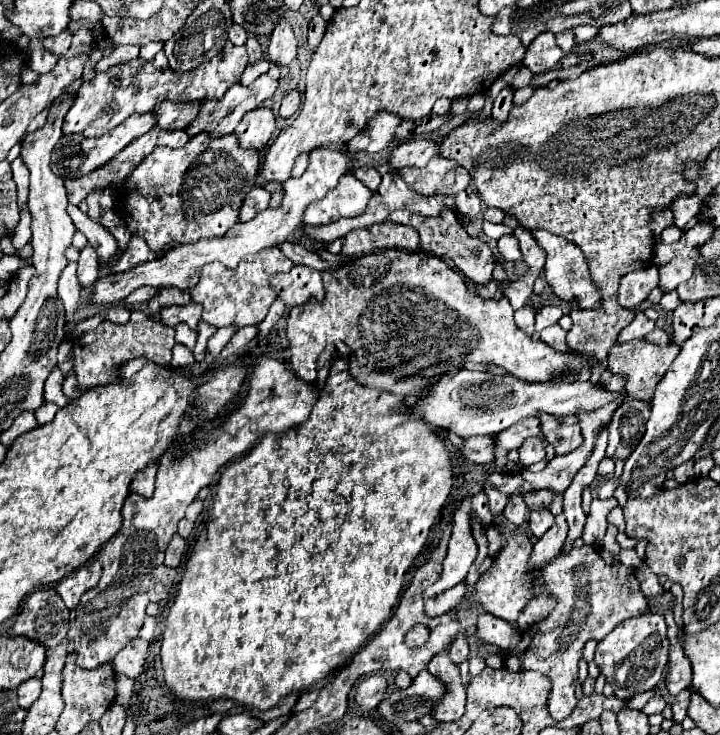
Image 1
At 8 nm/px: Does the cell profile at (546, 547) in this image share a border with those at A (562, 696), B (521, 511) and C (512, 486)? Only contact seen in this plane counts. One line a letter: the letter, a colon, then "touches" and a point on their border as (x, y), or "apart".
A: touches (550, 561)
B: apart
C: apart

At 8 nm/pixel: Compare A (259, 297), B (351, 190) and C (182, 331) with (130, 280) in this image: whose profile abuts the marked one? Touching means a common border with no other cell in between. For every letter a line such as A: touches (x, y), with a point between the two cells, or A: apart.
A: touches (225, 265)
B: touches (324, 196)
C: apart

